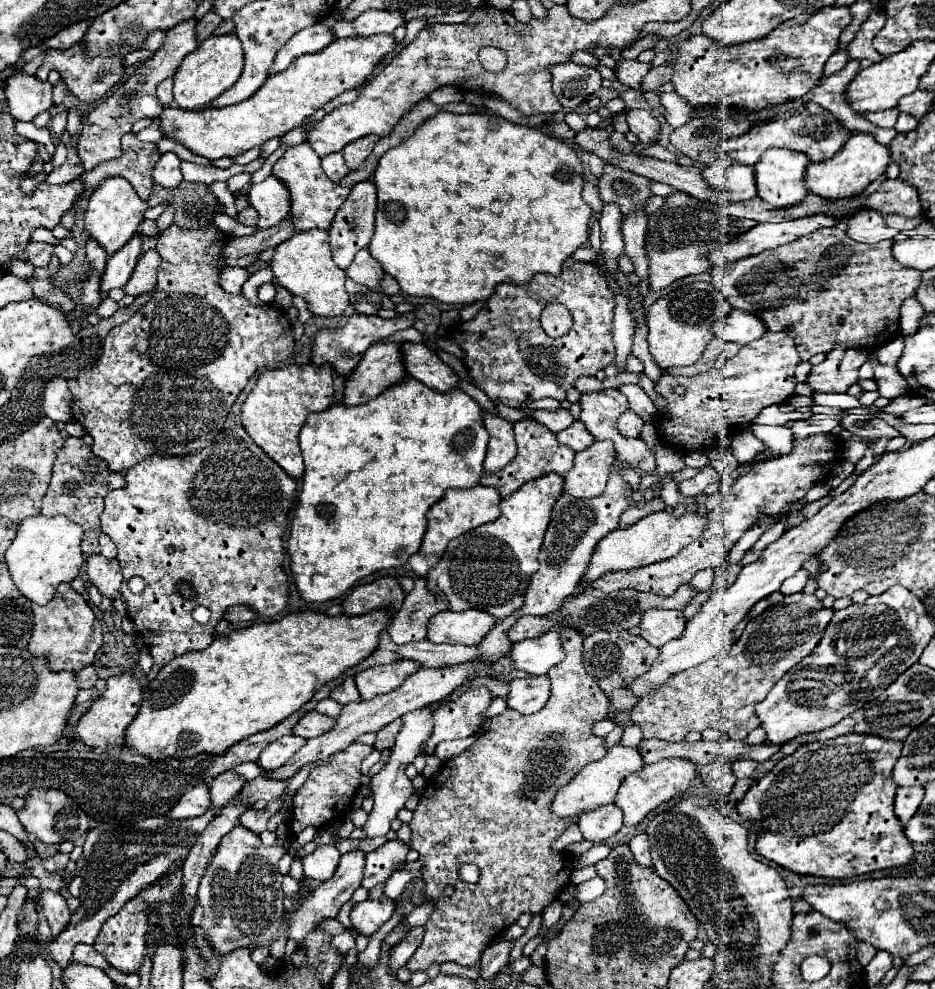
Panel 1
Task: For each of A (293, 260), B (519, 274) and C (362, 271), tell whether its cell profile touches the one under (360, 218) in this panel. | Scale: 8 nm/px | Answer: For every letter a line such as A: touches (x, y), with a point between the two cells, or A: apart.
A: touches (331, 253)
B: touches (375, 211)
C: touches (355, 256)

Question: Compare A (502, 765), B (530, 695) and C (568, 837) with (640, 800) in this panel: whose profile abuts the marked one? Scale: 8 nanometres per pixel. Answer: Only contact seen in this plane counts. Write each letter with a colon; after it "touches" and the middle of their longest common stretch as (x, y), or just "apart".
A: apart
B: apart
C: apart

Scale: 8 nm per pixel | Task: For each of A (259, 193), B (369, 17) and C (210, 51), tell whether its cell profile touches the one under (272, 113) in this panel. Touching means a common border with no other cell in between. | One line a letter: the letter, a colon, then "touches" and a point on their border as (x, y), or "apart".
A: apart
B: touches (373, 34)
C: touches (188, 109)

